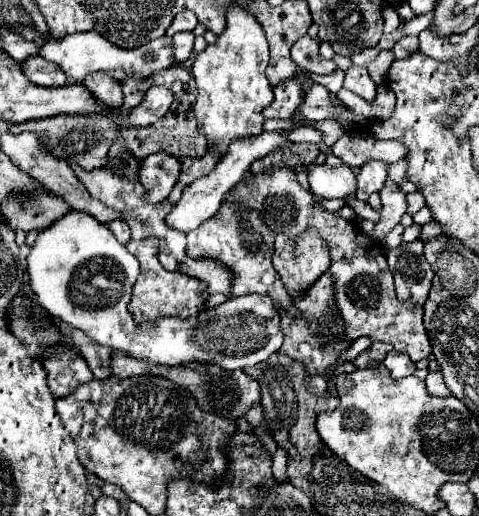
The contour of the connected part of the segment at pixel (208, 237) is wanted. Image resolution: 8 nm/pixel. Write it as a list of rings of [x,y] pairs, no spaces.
[[[220,206],[216,216],[206,220],[198,230],[192,230],[186,234],[188,238],[188,256],[196,260],[218,260],[232,272],[232,286],[230,296],[240,294],[264,294],[270,296],[274,306],[278,310],[286,310],[292,316],[298,314],[298,308],[294,306],[290,294],[286,294],[286,288],[282,286],[282,280],[278,278],[278,272],[272,266],[272,254],[274,254],[274,236],[258,222],[258,214],[234,214],[230,206]]]

